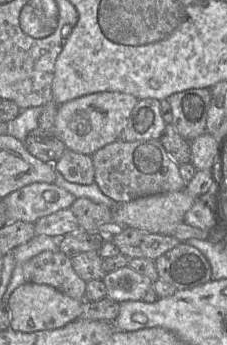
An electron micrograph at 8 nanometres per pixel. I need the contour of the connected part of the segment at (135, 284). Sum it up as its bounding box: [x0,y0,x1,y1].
[103,266,153,303]

